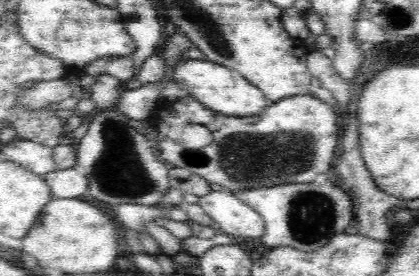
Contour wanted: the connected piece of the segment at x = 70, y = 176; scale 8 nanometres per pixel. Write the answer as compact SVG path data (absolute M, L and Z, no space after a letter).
M75 167L46 173L44 180L56 198L84 198L87 193L87 177Z

